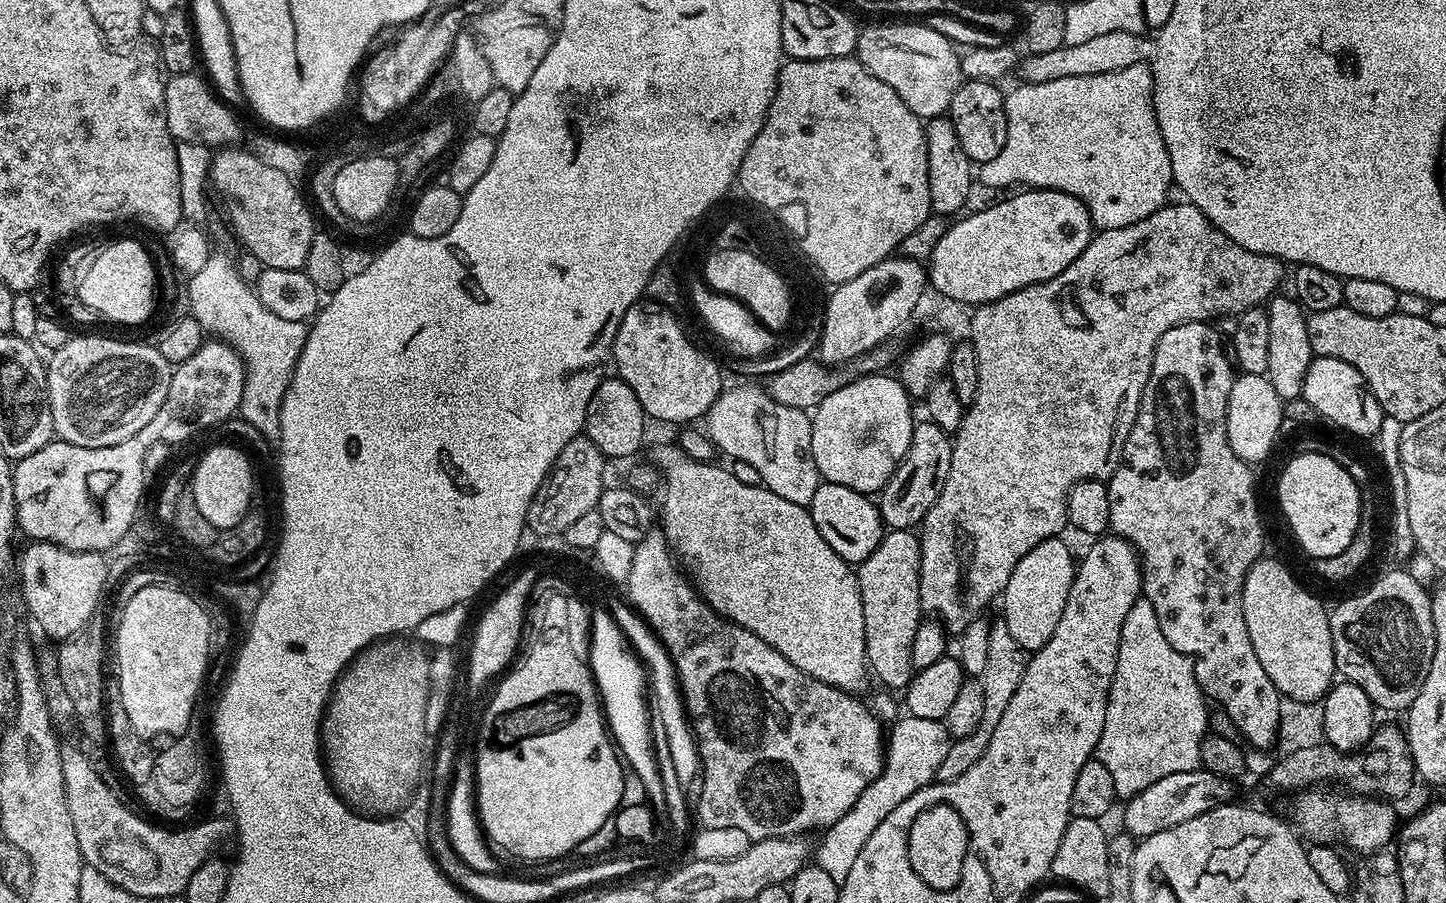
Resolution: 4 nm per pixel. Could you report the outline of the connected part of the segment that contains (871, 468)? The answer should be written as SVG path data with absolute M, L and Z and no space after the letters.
M888 375L857 376L830 393L814 410L812 453L821 481L876 494L902 462L912 437L913 401L899 379Z

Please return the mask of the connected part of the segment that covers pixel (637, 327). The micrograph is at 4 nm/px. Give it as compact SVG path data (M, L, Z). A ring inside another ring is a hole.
M657 303L631 304L618 326L610 356L613 361L616 359L615 371L620 379L638 394L645 417L684 426L707 413L722 391L722 383L719 366L688 341L671 314L667 307Z

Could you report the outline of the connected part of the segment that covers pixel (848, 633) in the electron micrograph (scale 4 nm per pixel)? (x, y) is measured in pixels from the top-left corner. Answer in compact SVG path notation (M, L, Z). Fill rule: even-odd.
M676 442L654 445L652 460L651 463L662 473L662 484L664 480L664 525L662 525L664 537L668 539L668 546L672 549L675 559L682 565L683 571L690 577L691 583L703 600L725 620L731 620L732 623L758 634L762 642L778 650L778 654L782 654L790 663L798 666L798 670L810 674L816 680L840 688L843 692L859 693L864 679L869 679L870 676L870 669L864 654L864 619L862 618L860 581L853 565L838 554L834 554L834 550L830 550L830 542L826 542L826 538L818 534L818 526L814 526L811 511L803 504L786 502L786 498L774 494L769 488L746 486L746 482L738 482L738 478L734 478L734 474L727 467L719 468L719 463L703 464L697 460L691 460Z

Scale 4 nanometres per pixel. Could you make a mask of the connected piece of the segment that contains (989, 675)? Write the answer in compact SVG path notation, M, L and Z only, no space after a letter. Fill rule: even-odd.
M1003 622L992 624L986 670L984 675L979 677L984 691L984 713L972 733L966 734L966 738L955 738L949 743L946 759L936 771L937 781L958 778L958 774L964 774L970 766L974 766L974 762L978 762L978 758L982 758L982 754L986 752L986 746L990 746L990 737L994 735L1002 714L1006 714L1006 706L1010 706L1010 698L1014 698L1014 690L1018 690L1018 682L1022 682L1022 674L1028 665L1028 657L1029 653L1025 652L1022 646L1018 646L1017 640L1010 635L1010 630Z

